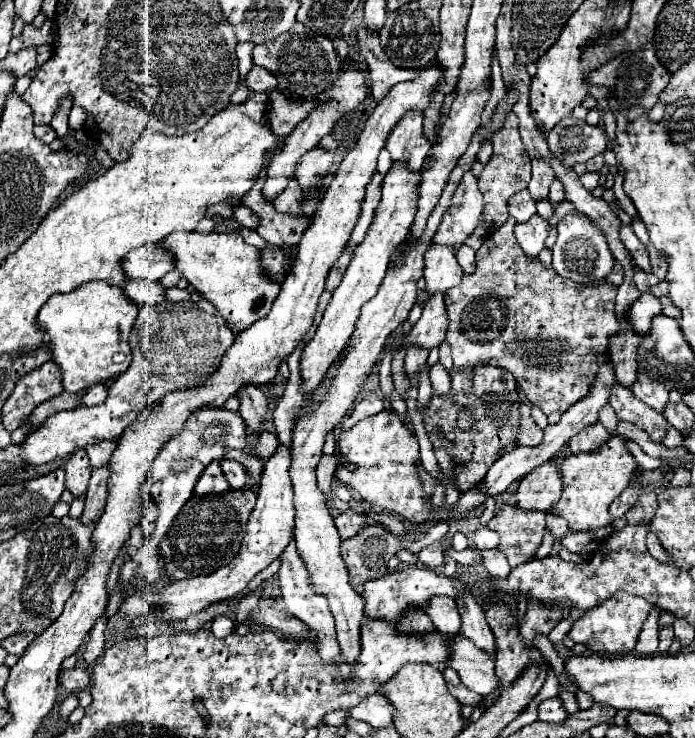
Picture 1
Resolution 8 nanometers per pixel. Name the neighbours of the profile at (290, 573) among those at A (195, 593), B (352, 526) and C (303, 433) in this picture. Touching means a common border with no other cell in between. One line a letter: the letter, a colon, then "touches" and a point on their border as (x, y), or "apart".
A: touches (285, 546)
B: apart
C: touches (319, 594)

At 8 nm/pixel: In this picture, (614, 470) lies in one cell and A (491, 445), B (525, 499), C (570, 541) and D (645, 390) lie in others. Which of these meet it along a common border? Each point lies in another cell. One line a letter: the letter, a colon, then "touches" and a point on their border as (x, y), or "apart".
A: apart
B: touches (561, 490)
C: touches (579, 531)
D: apart

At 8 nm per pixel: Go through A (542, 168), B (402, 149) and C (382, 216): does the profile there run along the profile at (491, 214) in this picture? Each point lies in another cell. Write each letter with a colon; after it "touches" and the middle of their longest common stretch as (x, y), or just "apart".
A: touches (531, 174)
B: apart
C: apart

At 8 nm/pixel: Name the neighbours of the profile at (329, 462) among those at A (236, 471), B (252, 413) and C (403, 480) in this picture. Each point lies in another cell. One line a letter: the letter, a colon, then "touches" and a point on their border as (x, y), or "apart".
A: apart
B: apart
C: touches (336, 471)

